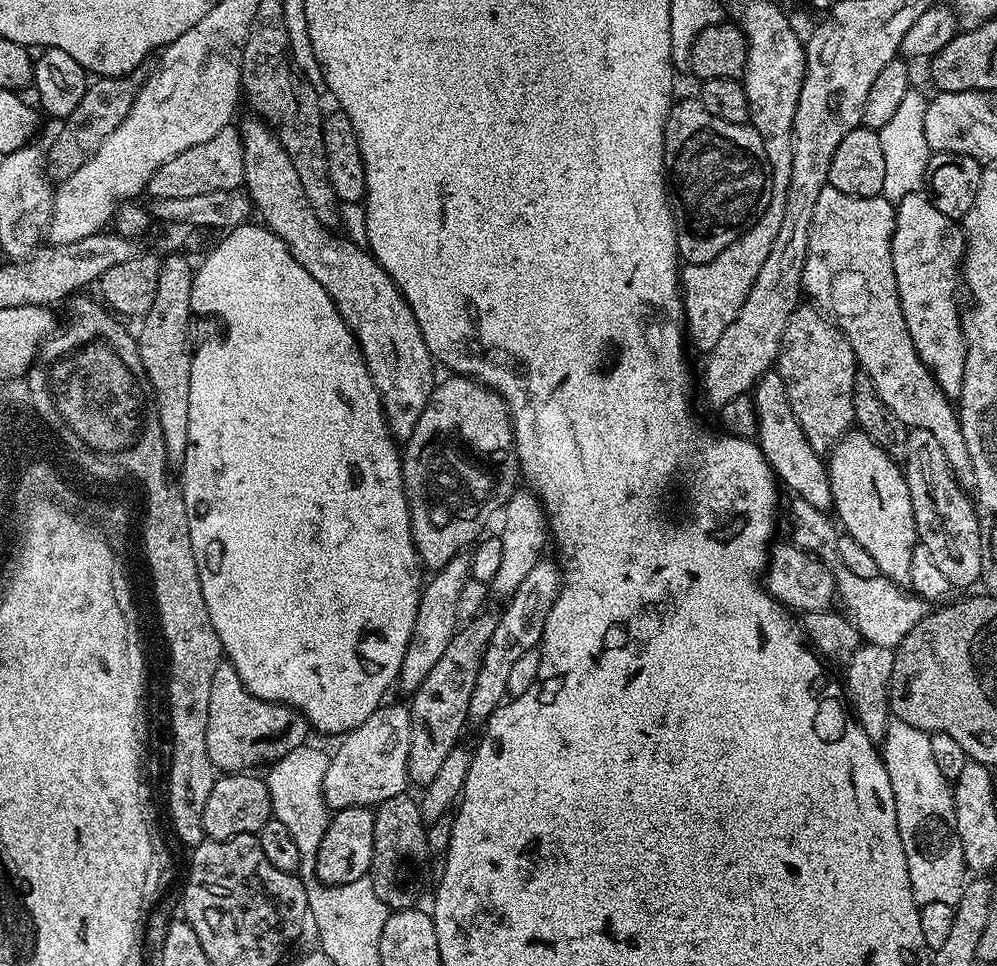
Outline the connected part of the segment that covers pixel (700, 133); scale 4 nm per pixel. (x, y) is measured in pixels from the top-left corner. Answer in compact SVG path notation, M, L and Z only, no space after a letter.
M696 98L677 99L668 111L664 127L664 170L670 189L676 241L685 265L705 264L718 258L726 246L751 228L772 200L772 171L758 130L754 130L751 123L735 124L714 118L714 114L710 114L710 110L706 110Z

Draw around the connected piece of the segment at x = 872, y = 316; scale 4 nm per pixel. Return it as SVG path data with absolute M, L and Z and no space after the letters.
M827 187L822 190L822 194L818 194L818 202L814 202L814 218L810 222L810 242L806 250L806 266L802 270L802 289L805 297L813 296L815 307L823 310L834 321L840 333L852 343L852 349L856 355L856 363L859 371L864 372L870 382L874 382L874 390L878 390L878 396L882 398L882 402L886 402L886 406L894 414L894 418L902 418L902 422L907 424L909 429L921 428L922 430L930 430L930 434L934 434L934 438L938 441L938 446L942 446L943 463L948 463L947 471L956 475L956 480L961 489L975 489L974 470L970 462L970 450L966 450L966 438L962 438L962 426L957 409L954 407L953 401L938 386L938 382L932 376L932 371L922 362L922 358L918 356L918 350L914 348L914 338L910 338L910 330L906 330L906 318L902 318L902 302L898 298L898 282L894 278L894 258L892 257L892 235L894 234L894 226L896 225L896 210L893 201L887 200L884 195L871 196L870 198L858 198L857 196L847 196L842 194L842 190L834 187Z

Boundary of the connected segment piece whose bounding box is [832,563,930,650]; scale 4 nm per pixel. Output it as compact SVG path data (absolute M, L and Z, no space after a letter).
M837 563L832 568L832 576L836 580L836 596L838 604L839 600L841 604L839 607L843 609L855 628L860 631L861 637L874 646L886 646L895 650L902 642L902 638L906 638L906 634L910 634L910 630L914 630L914 626L918 626L920 619L928 615L930 611L929 605L921 596L911 590L905 590L901 585L887 580L882 575L874 578L858 578L858 574L850 574L850 570L846 570L846 566Z

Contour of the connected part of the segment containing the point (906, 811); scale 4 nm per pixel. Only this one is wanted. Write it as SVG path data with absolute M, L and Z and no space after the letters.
M892 718L882 741L882 755L894 790L898 834L902 834L902 850L906 850L914 898L919 905L946 902L955 906L966 883L962 842L956 833L953 785L938 770L930 744L929 733L910 726L910 722Z

